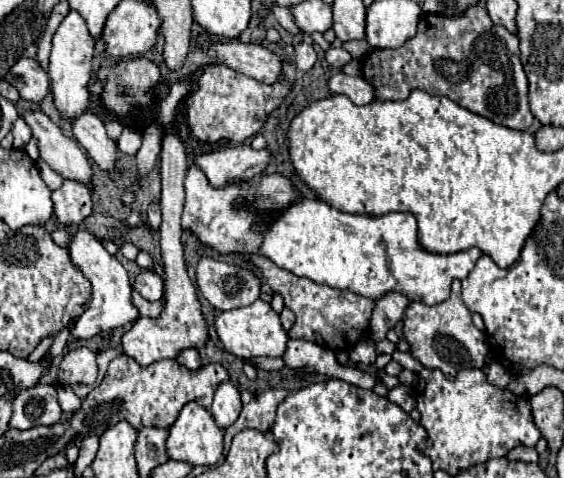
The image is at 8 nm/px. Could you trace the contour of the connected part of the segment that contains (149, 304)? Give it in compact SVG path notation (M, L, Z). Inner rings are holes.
M132 291L132 297L134 297L134 305L140 311L140 317L152 317L152 319L160 317L160 313L164 309L164 303L166 303L164 299L160 299L160 301L146 301L138 291Z

